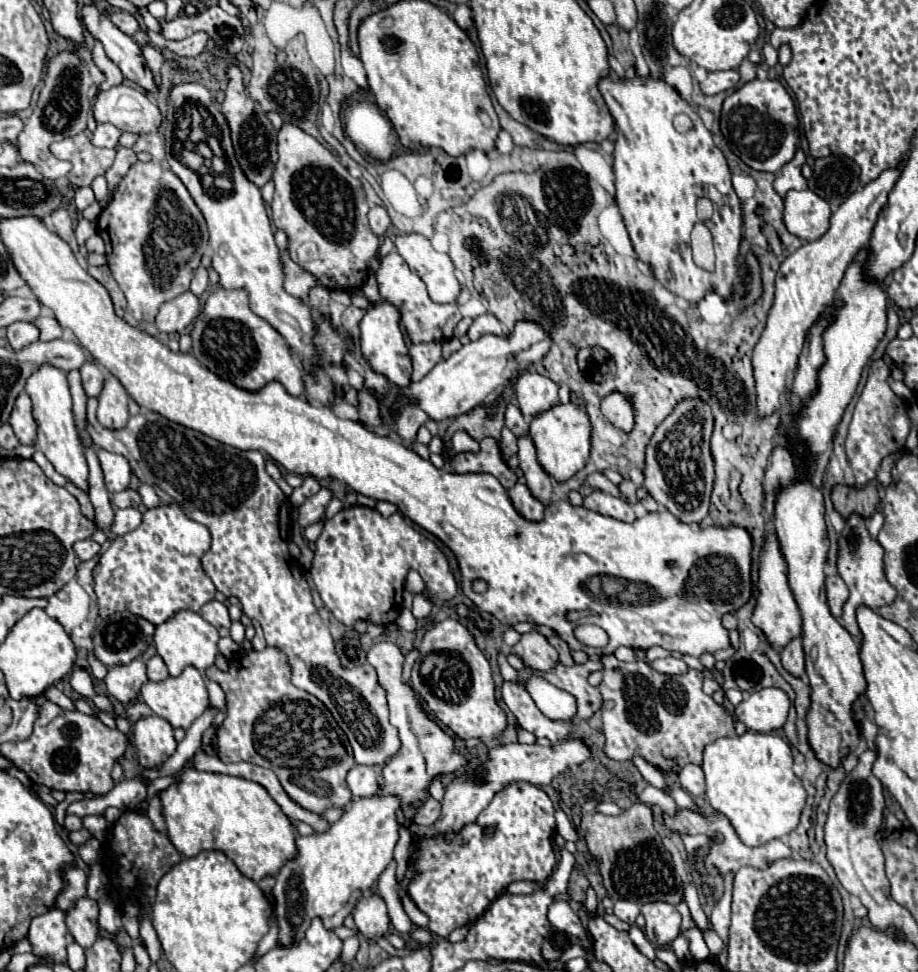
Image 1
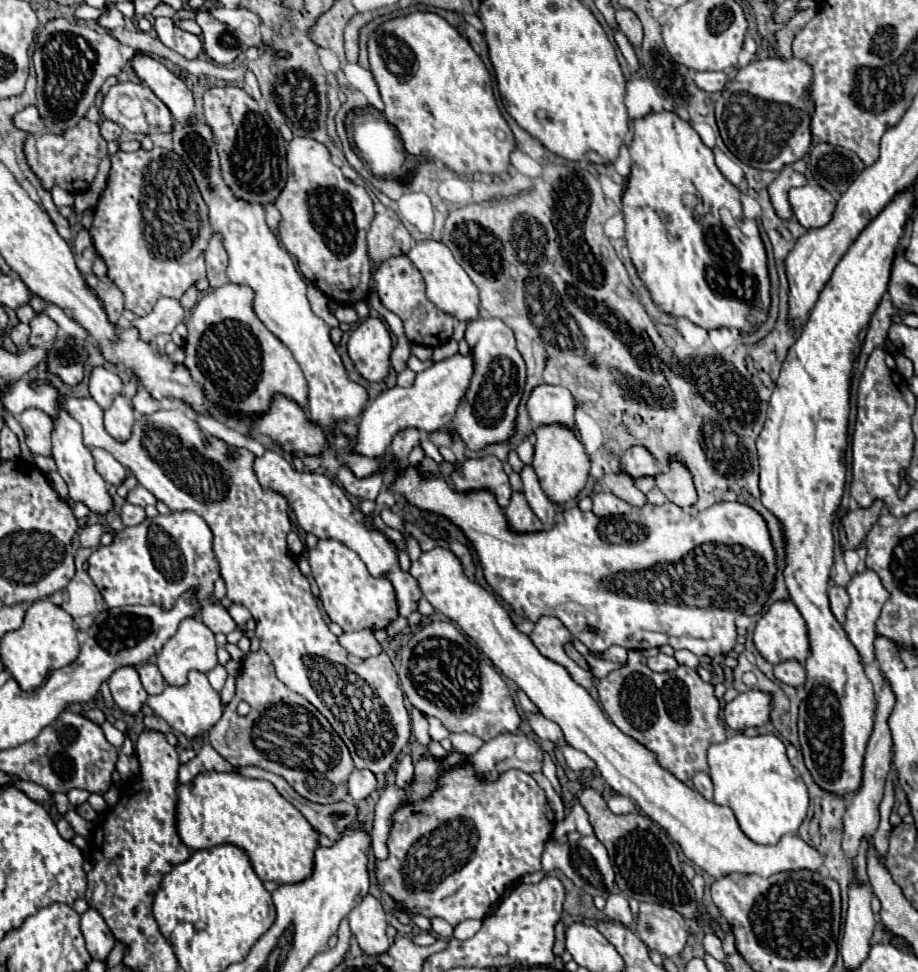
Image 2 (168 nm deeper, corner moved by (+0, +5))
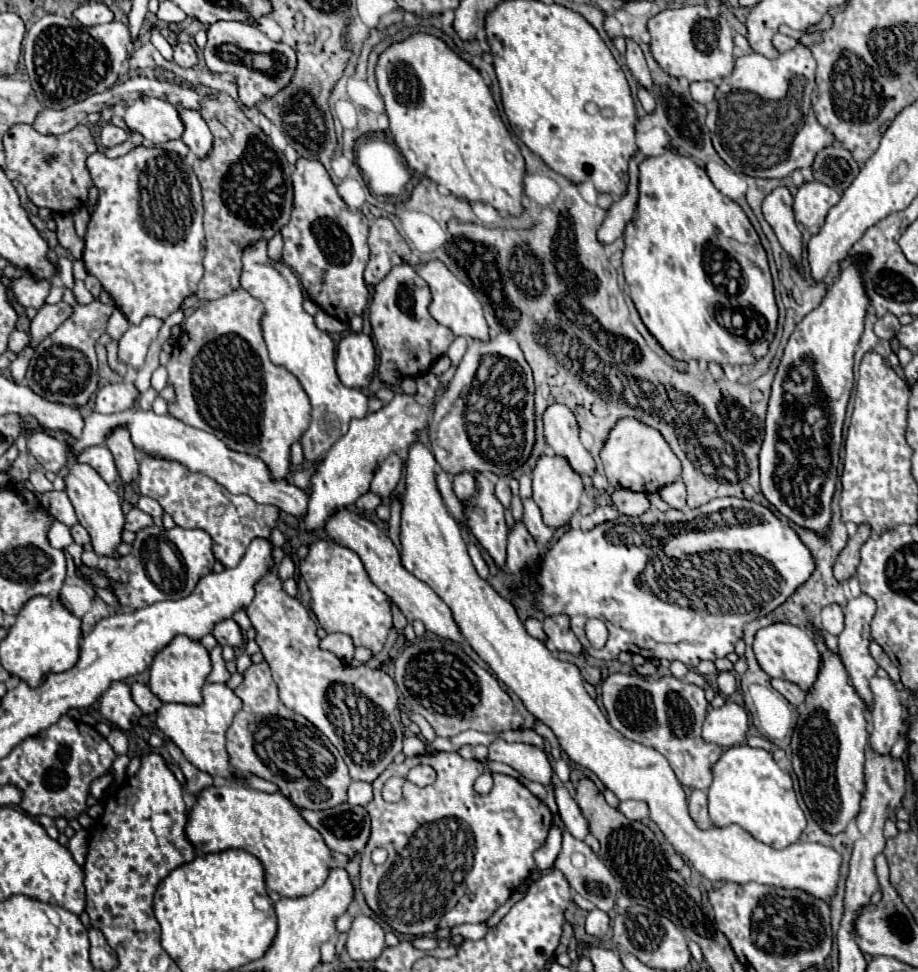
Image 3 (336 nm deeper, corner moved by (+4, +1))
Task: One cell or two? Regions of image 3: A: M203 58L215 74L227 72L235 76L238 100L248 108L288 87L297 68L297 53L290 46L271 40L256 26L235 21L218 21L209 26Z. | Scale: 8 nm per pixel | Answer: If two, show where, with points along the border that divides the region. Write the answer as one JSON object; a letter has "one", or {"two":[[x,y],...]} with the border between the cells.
{"A":"one"}

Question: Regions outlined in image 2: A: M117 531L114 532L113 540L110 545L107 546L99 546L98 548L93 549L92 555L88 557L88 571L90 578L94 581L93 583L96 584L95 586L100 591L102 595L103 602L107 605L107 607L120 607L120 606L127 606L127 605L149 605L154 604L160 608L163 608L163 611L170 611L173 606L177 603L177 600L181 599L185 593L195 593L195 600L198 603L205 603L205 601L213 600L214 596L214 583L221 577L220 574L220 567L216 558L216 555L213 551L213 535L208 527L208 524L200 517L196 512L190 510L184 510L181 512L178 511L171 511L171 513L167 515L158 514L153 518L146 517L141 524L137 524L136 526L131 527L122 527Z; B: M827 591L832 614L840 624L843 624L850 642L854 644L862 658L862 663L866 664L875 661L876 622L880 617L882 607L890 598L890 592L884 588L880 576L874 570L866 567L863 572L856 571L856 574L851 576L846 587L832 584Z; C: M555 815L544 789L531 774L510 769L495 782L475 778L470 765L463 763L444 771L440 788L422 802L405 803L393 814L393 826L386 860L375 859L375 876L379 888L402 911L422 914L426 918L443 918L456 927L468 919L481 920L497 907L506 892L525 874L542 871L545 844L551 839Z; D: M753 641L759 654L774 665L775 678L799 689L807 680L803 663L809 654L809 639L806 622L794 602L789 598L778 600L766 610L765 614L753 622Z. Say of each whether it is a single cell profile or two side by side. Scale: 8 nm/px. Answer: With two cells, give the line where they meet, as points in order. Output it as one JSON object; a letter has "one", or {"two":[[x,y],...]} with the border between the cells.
{"A":"one","B":{"two":[[846,587],[849,603],[845,611],[843,623]]},"C":"one","D":{"two":[[802,663],[797,659],[788,658],[774,665]]}}

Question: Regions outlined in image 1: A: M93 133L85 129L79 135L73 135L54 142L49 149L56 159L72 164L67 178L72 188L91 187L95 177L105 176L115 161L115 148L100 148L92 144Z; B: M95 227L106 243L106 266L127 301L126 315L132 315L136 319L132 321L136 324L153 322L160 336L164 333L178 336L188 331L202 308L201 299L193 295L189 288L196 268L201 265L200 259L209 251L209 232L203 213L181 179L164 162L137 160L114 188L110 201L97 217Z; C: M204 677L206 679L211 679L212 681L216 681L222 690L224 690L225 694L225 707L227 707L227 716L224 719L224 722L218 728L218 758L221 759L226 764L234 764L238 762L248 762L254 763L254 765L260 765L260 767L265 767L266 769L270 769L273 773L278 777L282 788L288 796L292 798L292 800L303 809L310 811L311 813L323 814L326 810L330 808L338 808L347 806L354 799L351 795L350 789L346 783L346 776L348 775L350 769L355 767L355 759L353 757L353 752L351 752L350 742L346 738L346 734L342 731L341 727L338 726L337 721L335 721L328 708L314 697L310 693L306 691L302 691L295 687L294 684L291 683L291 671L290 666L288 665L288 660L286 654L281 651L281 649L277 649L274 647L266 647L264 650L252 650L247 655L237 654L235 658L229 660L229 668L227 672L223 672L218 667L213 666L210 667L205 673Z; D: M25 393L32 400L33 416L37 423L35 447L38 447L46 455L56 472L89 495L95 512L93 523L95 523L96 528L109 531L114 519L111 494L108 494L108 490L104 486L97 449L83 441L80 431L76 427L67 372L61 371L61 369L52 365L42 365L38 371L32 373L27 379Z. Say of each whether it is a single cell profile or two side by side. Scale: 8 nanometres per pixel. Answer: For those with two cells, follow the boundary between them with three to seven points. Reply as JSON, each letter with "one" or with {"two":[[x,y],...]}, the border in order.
{"A":"one","B":{"two":[[188,291],[185,290],[178,296],[167,300],[157,311],[153,322]]},"C":"one","D":{"two":[[86,443],[84,445],[84,456],[88,467],[87,493]]}}

